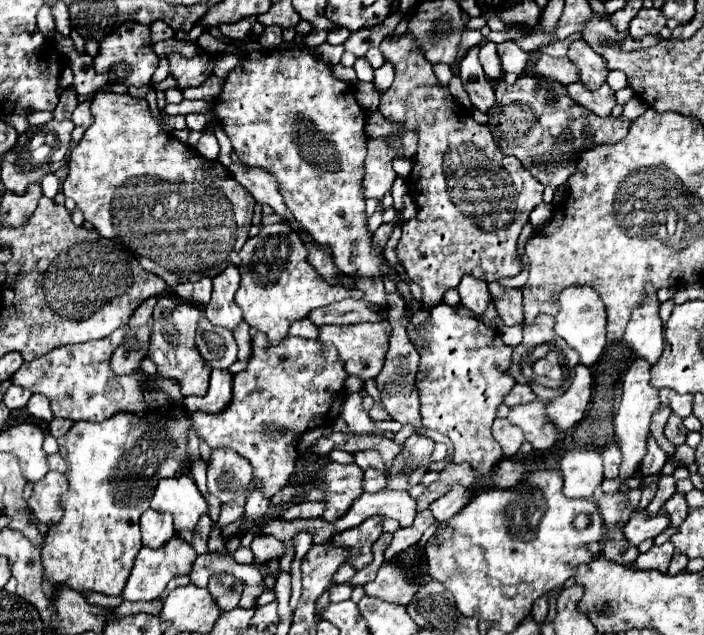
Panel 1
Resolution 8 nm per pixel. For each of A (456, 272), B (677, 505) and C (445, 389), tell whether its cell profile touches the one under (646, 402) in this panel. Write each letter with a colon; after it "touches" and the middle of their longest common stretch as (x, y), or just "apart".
A: apart
B: apart
C: apart

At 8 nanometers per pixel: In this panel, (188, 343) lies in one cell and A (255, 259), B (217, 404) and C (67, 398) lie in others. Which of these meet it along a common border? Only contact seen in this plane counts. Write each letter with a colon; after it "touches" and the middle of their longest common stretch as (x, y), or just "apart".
A: apart
B: touches (207, 388)
C: touches (176, 382)

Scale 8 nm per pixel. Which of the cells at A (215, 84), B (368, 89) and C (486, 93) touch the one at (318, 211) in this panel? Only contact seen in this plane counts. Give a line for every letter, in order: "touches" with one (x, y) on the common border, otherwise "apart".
A: touches (220, 91)
B: touches (358, 101)
C: apart

